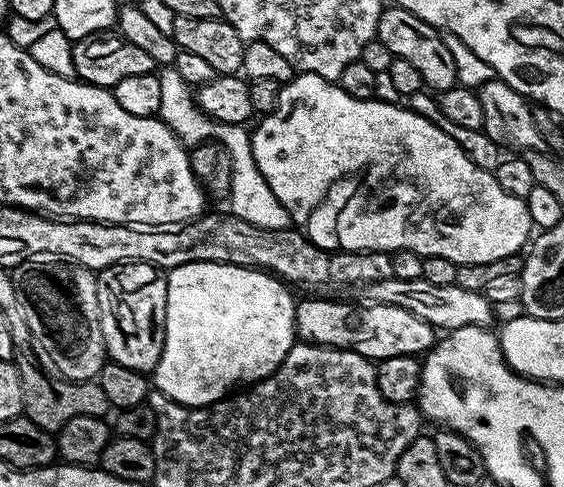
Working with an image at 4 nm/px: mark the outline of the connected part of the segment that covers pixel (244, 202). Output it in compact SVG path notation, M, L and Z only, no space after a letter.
M165 66L159 72L162 85L162 105L159 118L172 130L180 142L189 148L194 148L199 143L215 141L223 145L230 153L232 162L232 193L230 196L231 214L242 217L242 221L250 221L250 225L258 225L262 229L283 231L293 226L294 220L290 213L274 197L274 189L266 185L266 177L258 169L252 152L252 137L247 126L238 123L217 123L205 111L201 111L194 102L194 91L189 84L178 77L175 66Z

